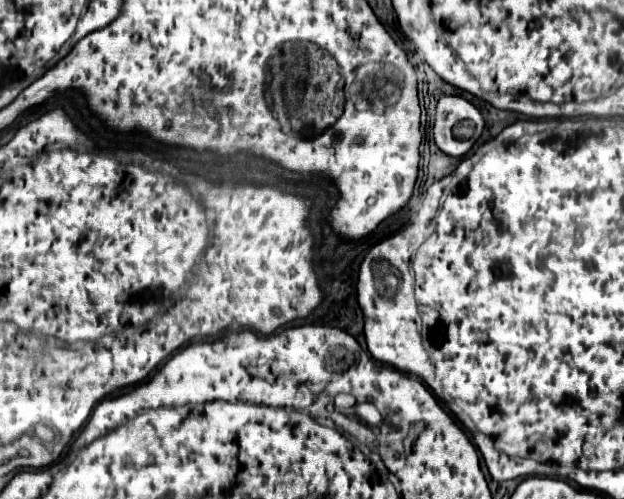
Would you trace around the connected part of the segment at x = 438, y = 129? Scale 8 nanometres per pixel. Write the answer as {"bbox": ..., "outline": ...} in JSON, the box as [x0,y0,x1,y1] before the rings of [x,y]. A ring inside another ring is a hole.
{"bbox":[432,96,484,158],"outline":[[[442,96],[436,104],[436,120],[434,120],[432,132],[434,132],[436,146],[444,154],[454,156],[454,158],[464,156],[474,144],[474,142],[458,142],[454,138],[452,128],[460,120],[472,120],[476,124],[476,136],[474,136],[474,142],[476,142],[484,128],[484,120],[482,120],[482,114],[478,112],[478,108],[460,96]]]}

